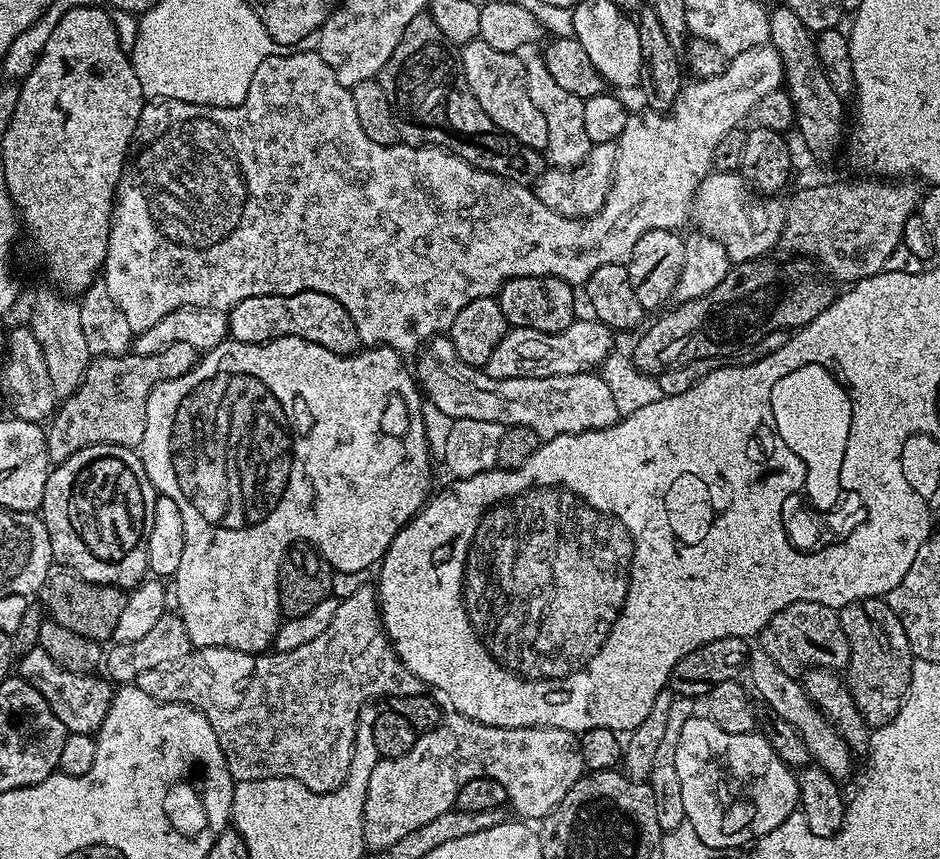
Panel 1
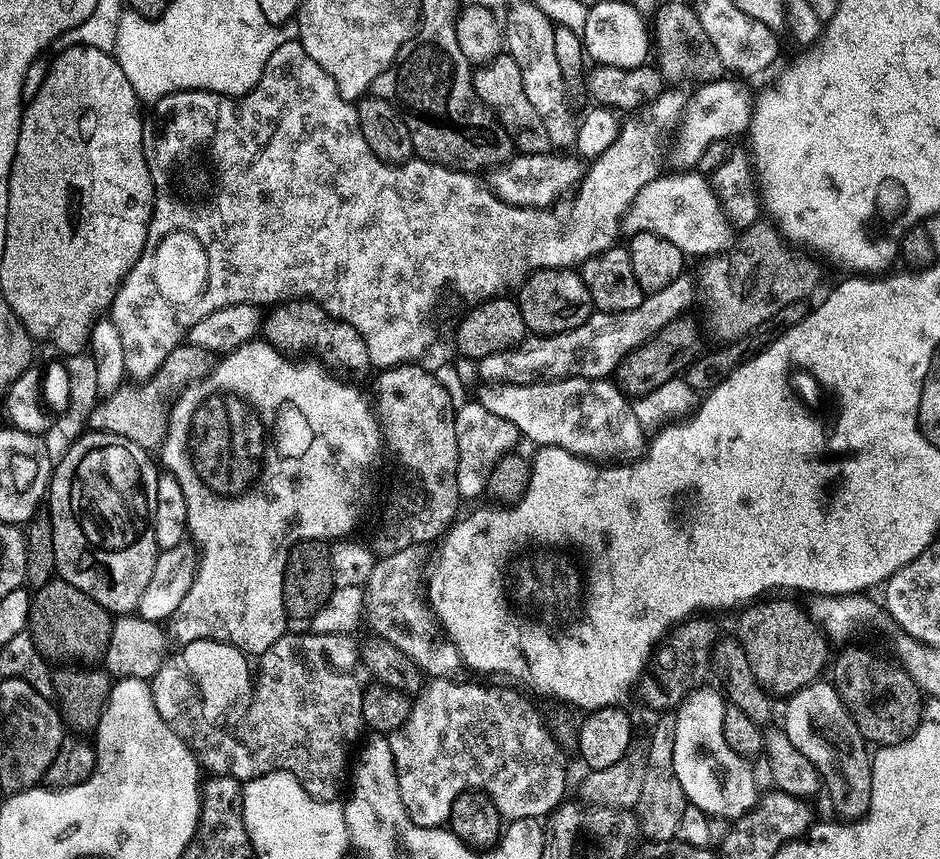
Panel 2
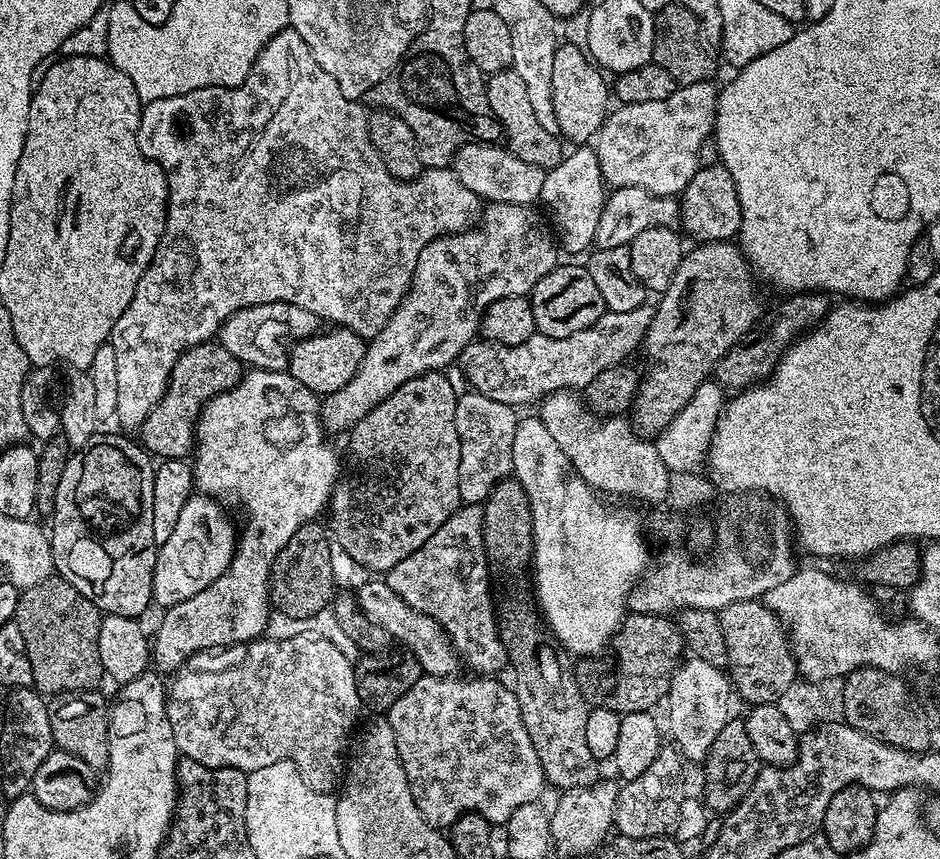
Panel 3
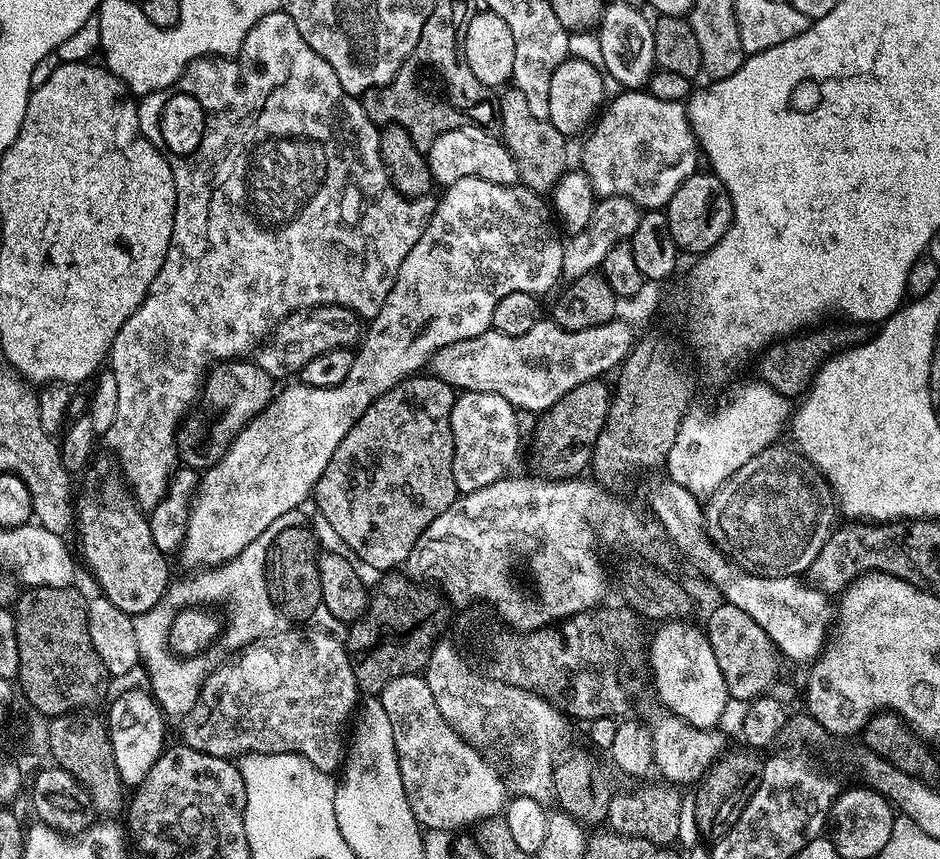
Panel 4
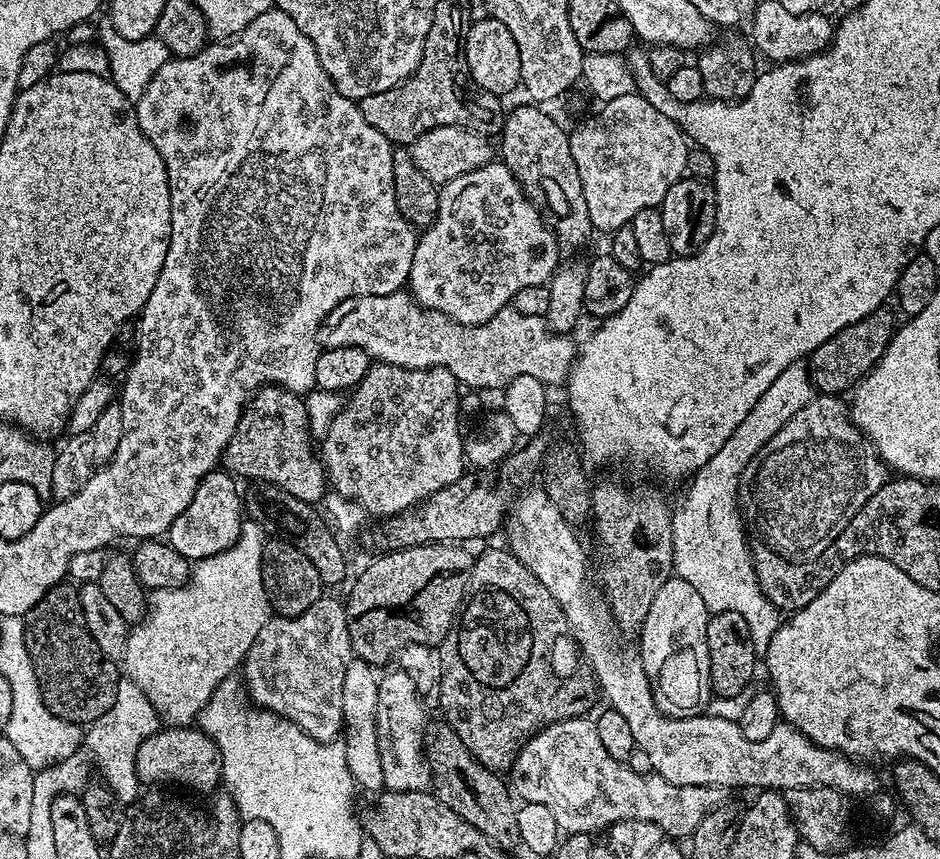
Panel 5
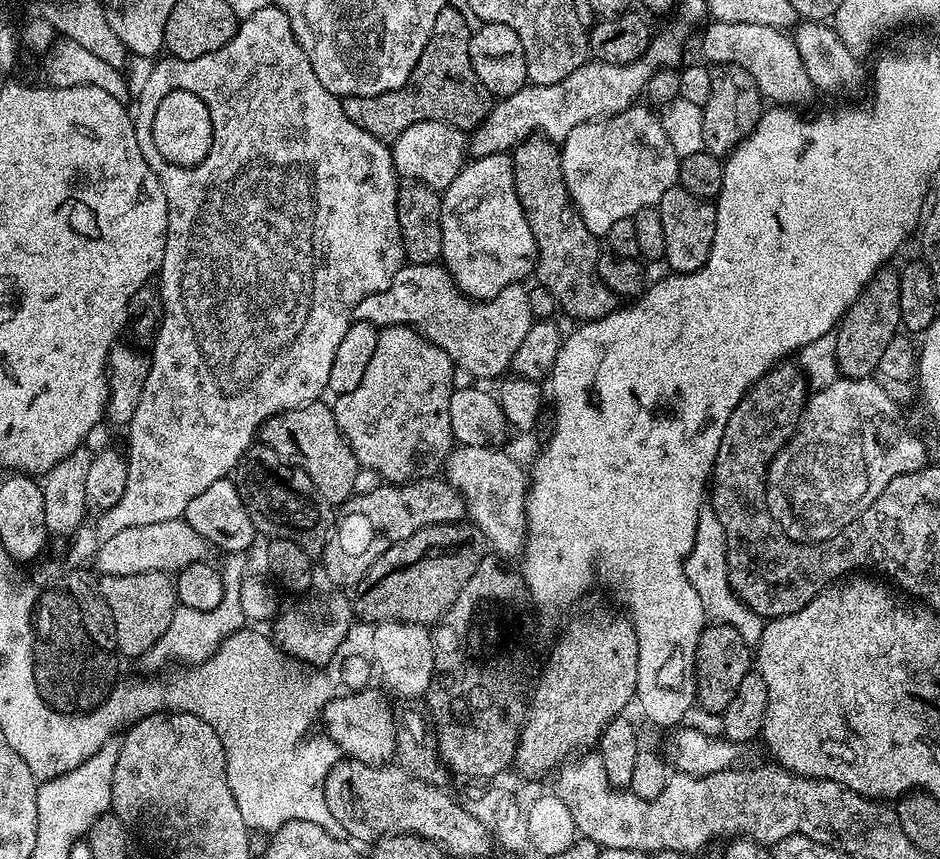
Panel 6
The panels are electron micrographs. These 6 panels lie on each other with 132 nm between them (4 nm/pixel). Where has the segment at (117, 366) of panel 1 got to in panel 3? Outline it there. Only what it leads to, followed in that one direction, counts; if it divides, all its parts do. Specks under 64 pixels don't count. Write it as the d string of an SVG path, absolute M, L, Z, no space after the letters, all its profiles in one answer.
M219 342L188 348L174 364L164 397L150 410L146 422L140 424L139 443L156 458L183 460L191 457L196 446L196 419L200 416L201 408L218 394L233 388L241 375L240 360Z

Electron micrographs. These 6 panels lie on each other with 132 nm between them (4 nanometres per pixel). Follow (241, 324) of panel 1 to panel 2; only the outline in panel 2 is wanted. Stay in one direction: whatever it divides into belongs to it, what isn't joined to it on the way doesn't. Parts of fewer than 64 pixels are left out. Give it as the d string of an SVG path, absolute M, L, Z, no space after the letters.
M286 300L269 307L262 320L262 339L265 344L273 344L285 354L311 354L325 368L352 382L360 382L367 372L373 371L362 334L358 334L354 326L331 316L322 305L312 300Z

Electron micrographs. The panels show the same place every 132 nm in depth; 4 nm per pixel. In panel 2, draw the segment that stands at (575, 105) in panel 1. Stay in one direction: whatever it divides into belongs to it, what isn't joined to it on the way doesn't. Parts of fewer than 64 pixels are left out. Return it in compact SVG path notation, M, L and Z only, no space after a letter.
M535 3L516 4L508 12L512 29L506 32L507 55L518 62L522 70L522 86L526 86L526 98L534 105L534 110L546 125L546 134L553 149L568 150L573 147L578 134L578 116L572 113L572 104L568 101L568 84L561 66L558 66L557 53L554 50L554 25Z

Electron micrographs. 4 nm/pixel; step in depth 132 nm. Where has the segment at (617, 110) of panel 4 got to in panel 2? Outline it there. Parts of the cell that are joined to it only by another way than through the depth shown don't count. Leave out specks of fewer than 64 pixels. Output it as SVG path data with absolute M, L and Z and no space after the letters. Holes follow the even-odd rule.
M725 78L716 80L713 84L704 84L695 89L696 105L691 105L687 111L680 135L680 152L684 155L685 165L694 166L698 158L702 158L702 150L715 140L731 141L732 136L740 136L749 131L753 124L754 98L747 88L747 83ZM740 83L740 84L735 84Z

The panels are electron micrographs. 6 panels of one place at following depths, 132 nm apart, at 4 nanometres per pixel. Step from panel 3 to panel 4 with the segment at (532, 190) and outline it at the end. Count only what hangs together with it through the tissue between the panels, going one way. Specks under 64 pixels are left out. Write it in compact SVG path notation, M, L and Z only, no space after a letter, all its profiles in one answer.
M467 124L454 130L446 130L446 134L434 138L426 154L433 181L440 186L458 182L458 178L486 178L486 182L499 184L517 183L516 163L510 150L499 135L491 136L492 134L489 129Z

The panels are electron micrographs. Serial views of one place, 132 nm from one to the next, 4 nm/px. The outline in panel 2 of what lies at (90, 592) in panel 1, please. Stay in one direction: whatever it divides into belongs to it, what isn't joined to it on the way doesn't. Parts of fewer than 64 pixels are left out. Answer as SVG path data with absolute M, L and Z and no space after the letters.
M53 578L32 596L27 631L32 633L38 650L49 661L92 666L103 661L106 646L110 646L113 619L113 613L98 606L94 598L82 594L82 590L70 586L70 582Z

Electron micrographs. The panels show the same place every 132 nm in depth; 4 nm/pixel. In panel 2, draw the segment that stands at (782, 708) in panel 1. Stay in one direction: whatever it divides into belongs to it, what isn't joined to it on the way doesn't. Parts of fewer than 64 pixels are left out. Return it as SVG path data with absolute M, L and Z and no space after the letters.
M819 680L790 696L785 704L782 731L790 742L793 742L794 746L814 763L815 769L820 774L824 792L825 794L827 792L833 808L841 815L839 817L844 820L853 820L864 816L869 808L870 792L873 789L871 751L836 688L829 681Z

